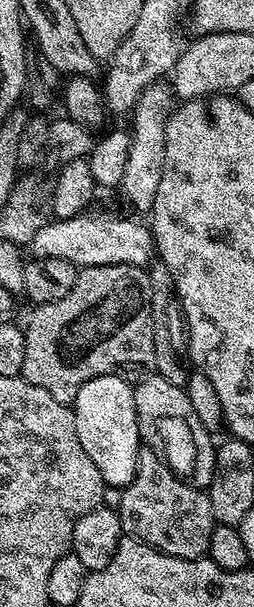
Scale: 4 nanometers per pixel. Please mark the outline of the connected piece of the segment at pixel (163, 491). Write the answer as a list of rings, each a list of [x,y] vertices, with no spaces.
[[[140,447],[137,474],[118,493],[117,511],[124,533],[133,539],[177,558],[198,560],[207,556],[209,538],[216,526],[211,499],[202,488],[194,488],[159,457],[154,448]]]

